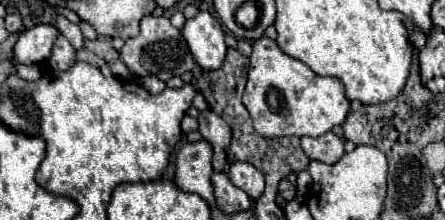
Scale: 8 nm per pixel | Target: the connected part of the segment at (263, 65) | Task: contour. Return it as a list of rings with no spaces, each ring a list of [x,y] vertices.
[[[265,35],[253,41],[253,53],[249,61],[243,105],[247,107],[255,131],[261,137],[319,137],[345,121],[349,113],[349,101],[339,79],[313,73],[303,61],[285,55],[277,43]]]

